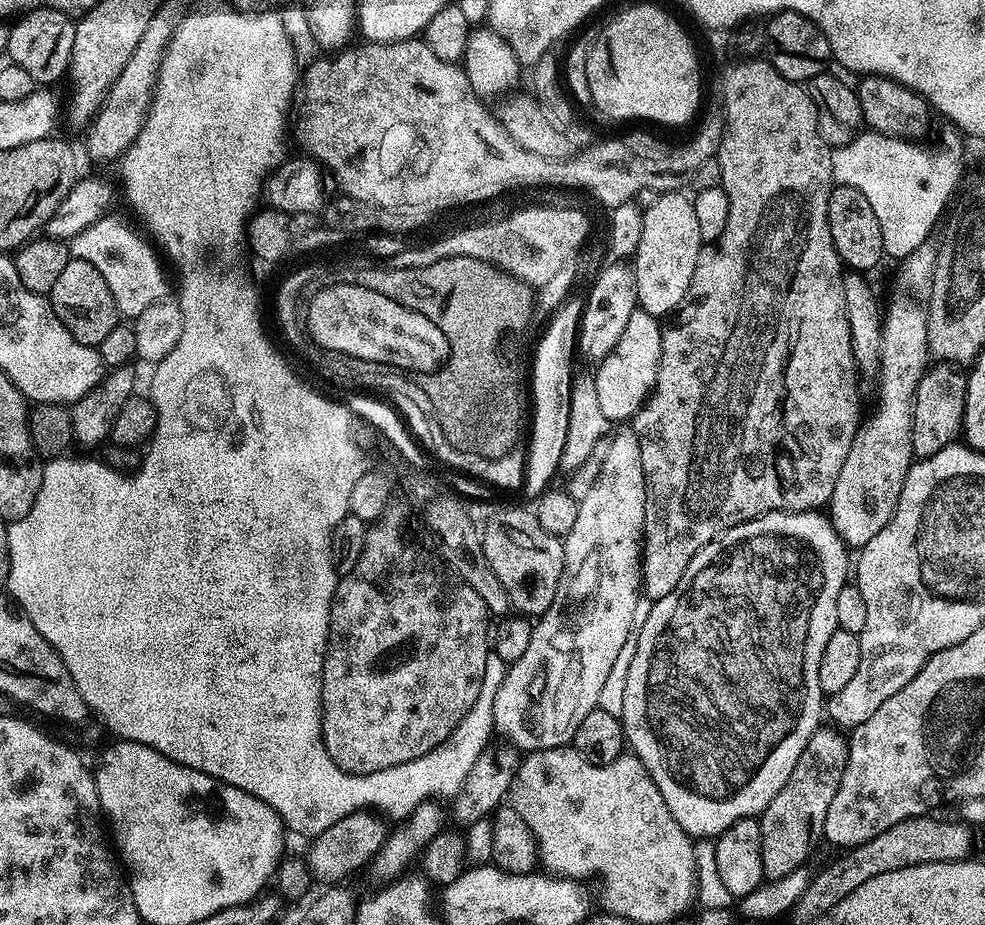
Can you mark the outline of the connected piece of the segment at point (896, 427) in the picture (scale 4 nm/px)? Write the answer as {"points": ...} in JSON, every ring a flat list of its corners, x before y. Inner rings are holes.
{"points":[[902,294,896,300,897,306,889,310,887,307,881,322,880,389,876,392,876,409,863,417,850,454,846,454,846,462,842,462,838,482,834,482,830,501,832,528,852,550,864,548,866,542,890,522,914,463,912,403,918,382,930,364,928,314,925,307,906,301]]}

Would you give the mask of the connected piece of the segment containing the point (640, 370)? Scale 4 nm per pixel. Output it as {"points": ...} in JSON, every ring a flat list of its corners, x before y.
{"points":[[639,310,630,314,626,328,618,338,616,345,605,360,599,361,595,369,598,401,602,413,611,422,628,422,636,415,656,385,656,374,660,368,660,346,662,324,649,312]]}

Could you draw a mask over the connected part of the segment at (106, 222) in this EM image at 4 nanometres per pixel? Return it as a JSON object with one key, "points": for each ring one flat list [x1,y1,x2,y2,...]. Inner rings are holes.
{"points":[[111,214,101,216,98,222,86,226,82,234,74,237,70,242,70,252,80,264,90,262,90,266,102,274,121,317,134,318,155,300,165,299,164,276,152,254,153,247]]}

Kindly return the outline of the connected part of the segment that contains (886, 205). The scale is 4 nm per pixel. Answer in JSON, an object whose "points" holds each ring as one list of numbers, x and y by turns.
{"points":[[871,130,861,131,848,144,831,149,833,181,862,190,874,209,878,226,882,226,884,255,893,256,896,262,912,254,933,235,932,227,964,172,965,141,959,131,948,131,952,132,945,134,944,145,933,152,927,152,920,148,924,146,911,140,899,140]]}

